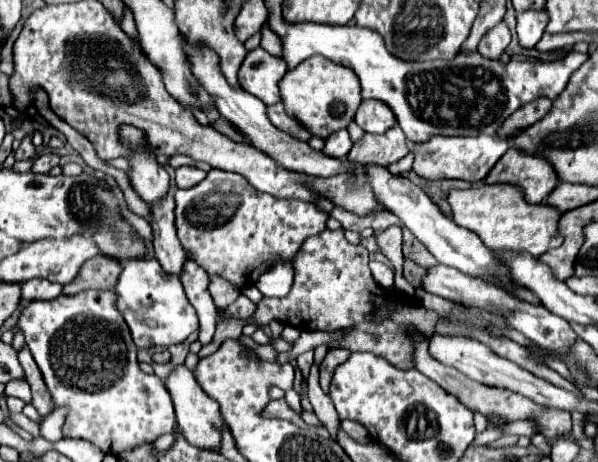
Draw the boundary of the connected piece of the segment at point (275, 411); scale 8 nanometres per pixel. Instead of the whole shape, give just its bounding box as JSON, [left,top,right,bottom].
[263,399,301,425]

